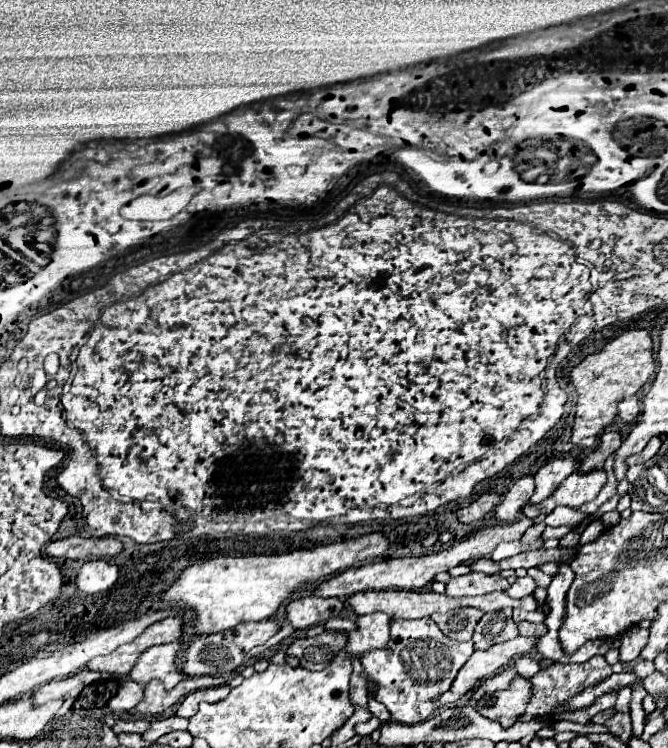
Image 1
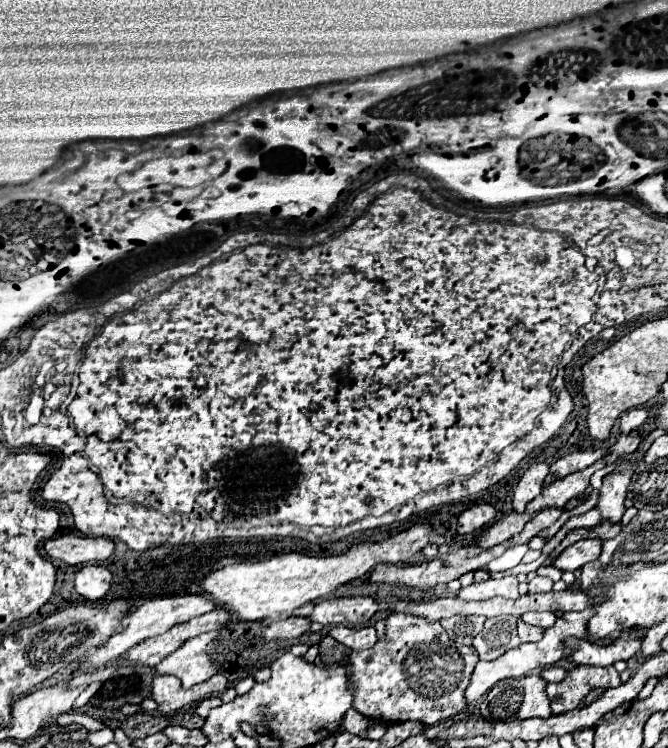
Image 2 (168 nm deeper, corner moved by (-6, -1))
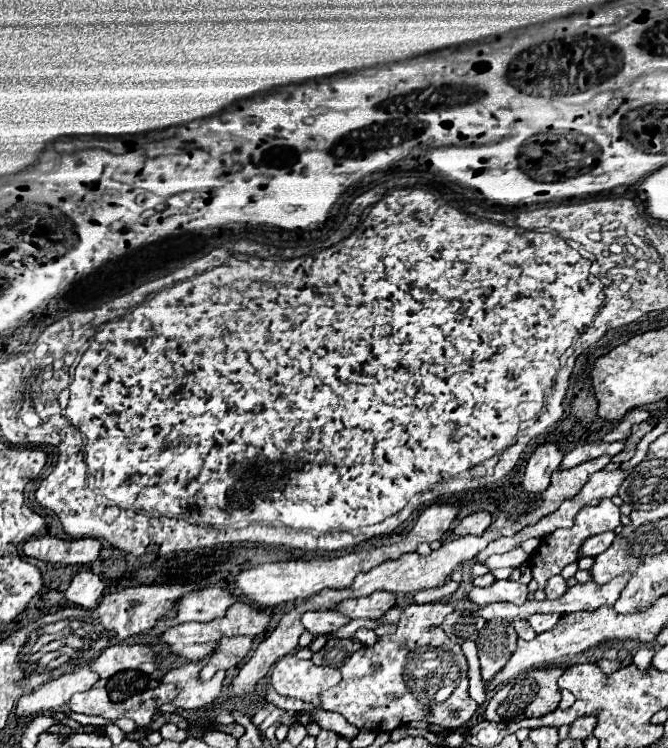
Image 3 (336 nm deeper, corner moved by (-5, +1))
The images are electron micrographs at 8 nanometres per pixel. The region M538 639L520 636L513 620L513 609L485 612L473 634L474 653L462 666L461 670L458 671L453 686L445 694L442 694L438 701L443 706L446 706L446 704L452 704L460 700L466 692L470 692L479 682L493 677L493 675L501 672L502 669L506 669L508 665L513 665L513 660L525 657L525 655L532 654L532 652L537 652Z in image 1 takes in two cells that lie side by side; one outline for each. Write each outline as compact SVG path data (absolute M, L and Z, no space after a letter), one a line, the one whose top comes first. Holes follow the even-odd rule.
M513 609L485 612L473 634L475 651L489 650L494 644L513 640L520 633L513 620Z
M516 636L500 644L494 644L489 650L474 651L454 679L453 686L442 697L438 698L443 706L452 704L466 692L470 692L479 682L493 677L508 665L513 665L513 660L525 657L527 654L537 652L539 638Z

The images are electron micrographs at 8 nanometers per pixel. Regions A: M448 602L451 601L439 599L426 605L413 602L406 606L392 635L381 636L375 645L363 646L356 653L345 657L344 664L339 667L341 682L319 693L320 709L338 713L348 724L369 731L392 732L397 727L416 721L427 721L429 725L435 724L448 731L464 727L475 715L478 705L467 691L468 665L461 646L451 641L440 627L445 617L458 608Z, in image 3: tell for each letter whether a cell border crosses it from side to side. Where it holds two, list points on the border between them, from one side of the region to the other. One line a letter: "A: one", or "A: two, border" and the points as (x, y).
A: one

